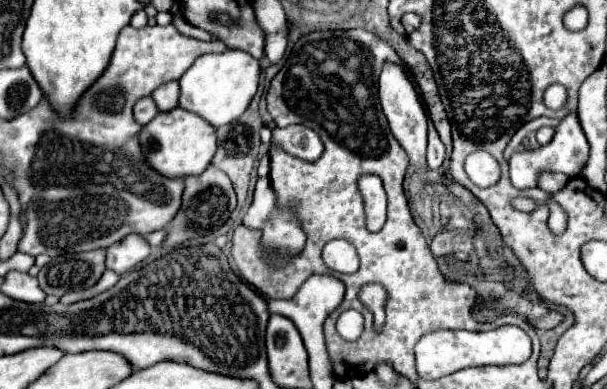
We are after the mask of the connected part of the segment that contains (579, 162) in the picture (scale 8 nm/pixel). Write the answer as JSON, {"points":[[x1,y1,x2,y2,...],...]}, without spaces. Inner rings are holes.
{"points":[[570,112,566,116,566,120,562,120,558,124,556,134,554,134,550,144,540,146,532,152,516,152,510,158,510,180,518,190,524,190,524,188,534,188,536,186,536,180,538,180,540,172,562,172,568,178,574,178,586,166,588,154,590,154,590,146,588,146,588,140,586,140,586,136,580,128,578,116,576,116,576,112]]}

